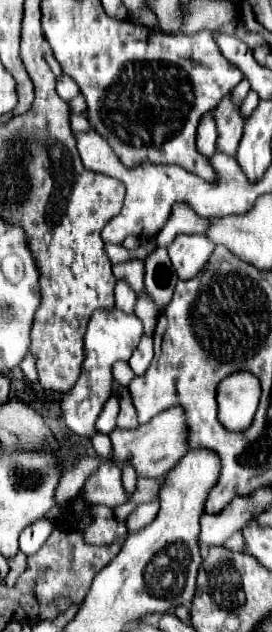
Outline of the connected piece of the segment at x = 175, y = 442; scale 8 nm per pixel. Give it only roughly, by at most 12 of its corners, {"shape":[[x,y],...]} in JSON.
{"shape":[[182,407],[110,433],[114,461],[162,477],[190,451]]}

